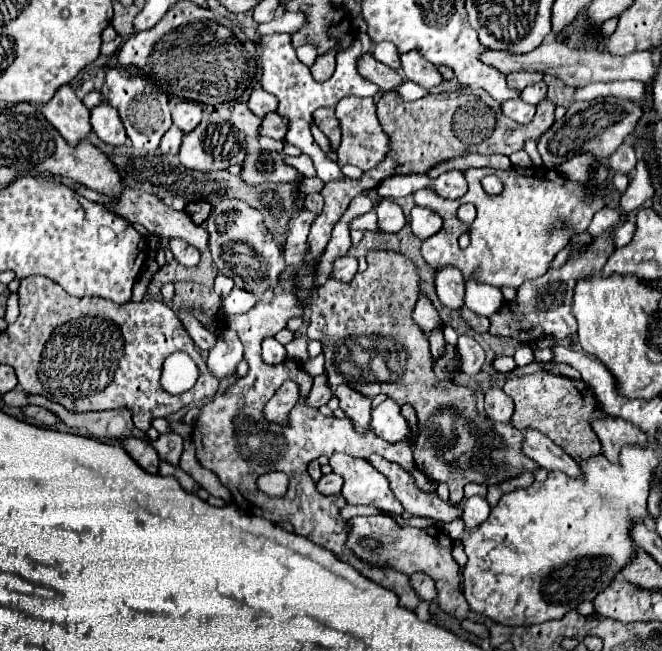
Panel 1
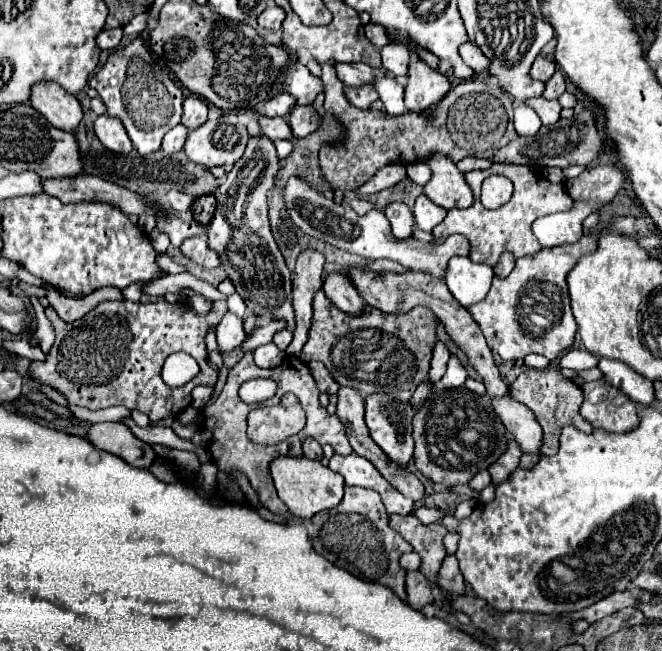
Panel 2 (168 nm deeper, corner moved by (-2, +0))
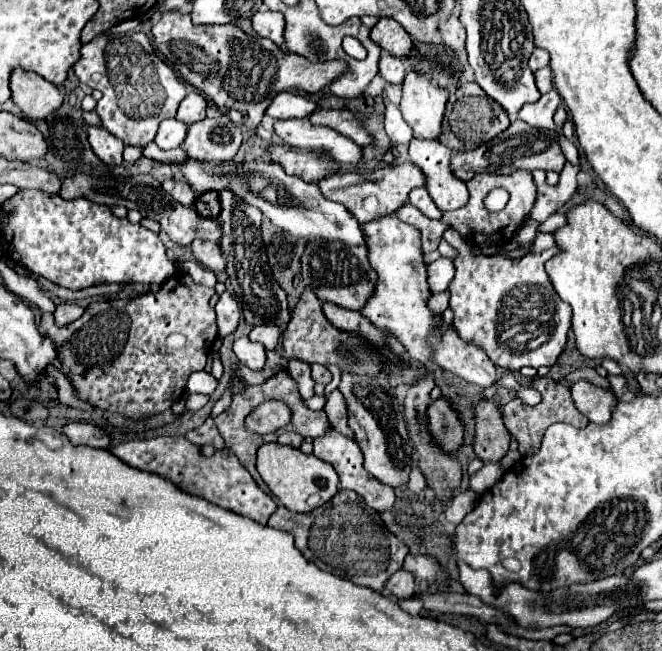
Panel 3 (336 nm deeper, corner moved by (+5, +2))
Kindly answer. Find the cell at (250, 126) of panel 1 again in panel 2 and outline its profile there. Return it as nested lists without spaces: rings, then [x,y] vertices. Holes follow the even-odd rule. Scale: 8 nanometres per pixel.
[[[260,116],[258,122],[260,122],[260,128],[262,128],[262,134],[268,136],[272,142],[274,140],[294,140],[292,128],[288,128],[288,120],[286,118]]]

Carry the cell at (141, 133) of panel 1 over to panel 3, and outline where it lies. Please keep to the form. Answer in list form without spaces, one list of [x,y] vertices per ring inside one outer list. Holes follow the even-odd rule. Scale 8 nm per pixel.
[[[145,32],[97,36],[93,42],[83,44],[81,60],[73,70],[83,84],[103,92],[95,108],[103,128],[115,134],[125,146],[139,150],[153,142],[161,120],[175,118],[177,106],[187,94],[187,84],[157,56]]]

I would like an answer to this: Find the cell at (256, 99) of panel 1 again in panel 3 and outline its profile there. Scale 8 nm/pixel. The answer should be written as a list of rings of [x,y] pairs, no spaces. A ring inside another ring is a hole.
[[[283,92],[277,94],[267,108],[267,114],[275,120],[287,120],[287,118],[305,118],[305,114],[311,114],[317,108],[315,102],[307,100],[305,96],[293,94],[293,92]]]

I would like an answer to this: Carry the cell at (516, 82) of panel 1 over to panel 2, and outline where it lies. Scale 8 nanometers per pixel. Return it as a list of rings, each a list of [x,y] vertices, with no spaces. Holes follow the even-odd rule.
[[[538,56],[538,58],[534,60],[534,64],[532,64],[530,76],[536,78],[536,80],[546,82],[546,80],[554,74],[554,70],[556,70],[556,64],[554,64],[552,60],[548,60],[548,58],[544,58],[544,56]]]

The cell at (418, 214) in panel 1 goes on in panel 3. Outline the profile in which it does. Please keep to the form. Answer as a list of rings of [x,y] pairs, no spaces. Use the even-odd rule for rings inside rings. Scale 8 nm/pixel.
[[[415,188],[415,190],[411,190],[411,194],[409,194],[409,204],[413,204],[421,214],[425,214],[425,216],[431,218],[431,220],[439,220],[441,214],[443,214],[443,212],[435,206],[435,202],[429,198],[429,194],[427,194],[425,188]]]

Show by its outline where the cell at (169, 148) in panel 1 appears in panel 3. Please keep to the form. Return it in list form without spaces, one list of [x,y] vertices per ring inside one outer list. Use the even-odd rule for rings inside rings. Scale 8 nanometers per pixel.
[[[163,120],[159,124],[159,132],[155,136],[155,144],[161,148],[161,150],[171,150],[171,148],[177,148],[183,144],[185,140],[185,134],[187,134],[187,124],[179,122],[179,120]]]

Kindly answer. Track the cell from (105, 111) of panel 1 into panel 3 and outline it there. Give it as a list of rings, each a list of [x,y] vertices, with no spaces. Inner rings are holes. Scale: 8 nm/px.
[[[89,126],[89,144],[105,164],[123,162],[123,142],[113,138],[113,134],[109,134],[103,126]]]

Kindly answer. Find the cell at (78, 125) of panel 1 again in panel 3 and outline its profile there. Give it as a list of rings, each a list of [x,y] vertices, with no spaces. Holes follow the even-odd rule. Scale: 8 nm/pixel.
[[[13,70],[11,90],[13,102],[31,120],[41,120],[47,114],[53,114],[55,110],[61,108],[65,98],[57,86],[53,86],[39,74],[27,70]]]

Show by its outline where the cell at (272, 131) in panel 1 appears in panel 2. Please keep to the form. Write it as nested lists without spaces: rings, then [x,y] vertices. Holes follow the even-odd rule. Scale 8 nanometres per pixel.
[[[310,104],[294,106],[294,110],[290,112],[290,126],[296,138],[304,138],[320,128],[320,116]]]

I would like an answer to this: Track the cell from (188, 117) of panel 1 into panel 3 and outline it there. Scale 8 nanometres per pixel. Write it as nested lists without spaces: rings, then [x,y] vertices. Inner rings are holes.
[[[189,92],[185,96],[185,100],[179,104],[177,120],[185,122],[185,124],[193,124],[197,120],[203,120],[205,108],[207,108],[207,100],[199,92]]]

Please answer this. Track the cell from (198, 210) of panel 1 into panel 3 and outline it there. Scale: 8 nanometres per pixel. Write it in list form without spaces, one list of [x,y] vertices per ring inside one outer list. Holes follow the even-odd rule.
[[[205,192],[195,200],[197,214],[203,218],[217,218],[221,206],[219,206],[219,196],[217,192]]]

